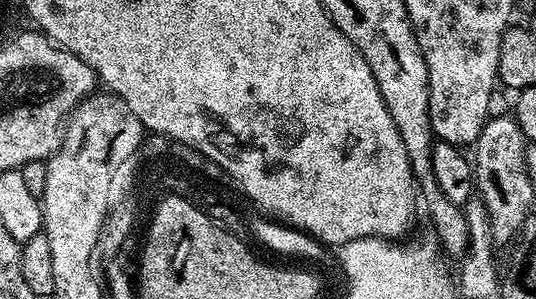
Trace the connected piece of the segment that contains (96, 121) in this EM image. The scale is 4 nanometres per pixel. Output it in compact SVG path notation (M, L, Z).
M93 93L72 110L62 131L60 147L46 161L48 165L48 184L42 196L44 208L43 234L50 241L53 259L89 259L96 263L97 247L107 217L107 198L109 196L109 179L113 177L113 168L120 160L134 149L140 151L146 139L144 126L134 117L126 104L111 93Z

